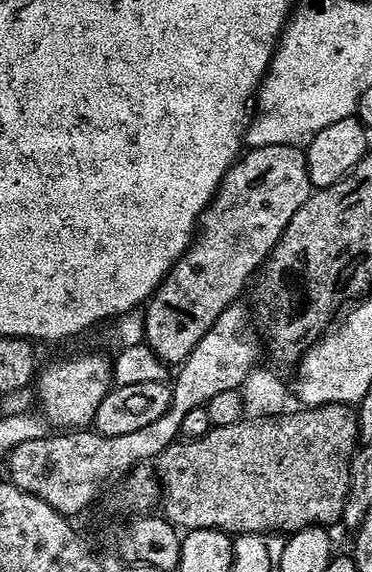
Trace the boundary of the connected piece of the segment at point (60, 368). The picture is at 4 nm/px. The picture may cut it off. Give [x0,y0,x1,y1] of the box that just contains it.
[35,354,112,430]

